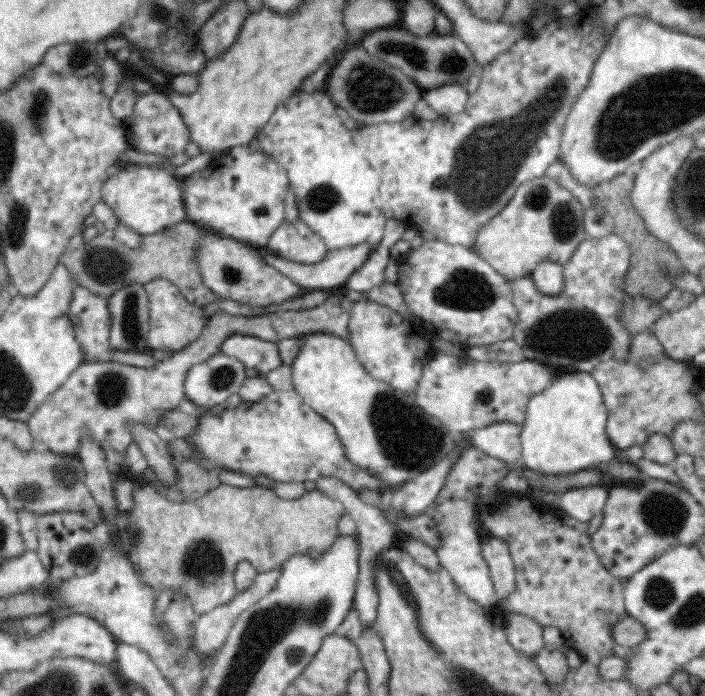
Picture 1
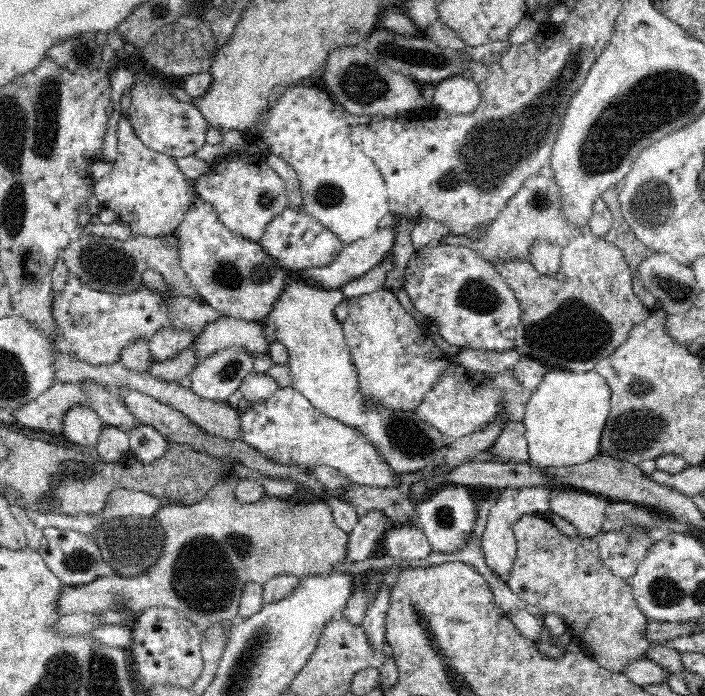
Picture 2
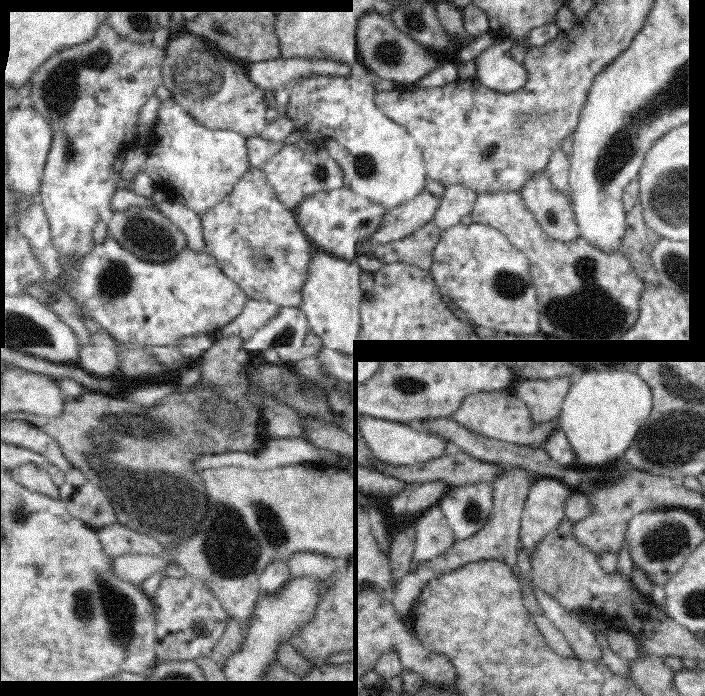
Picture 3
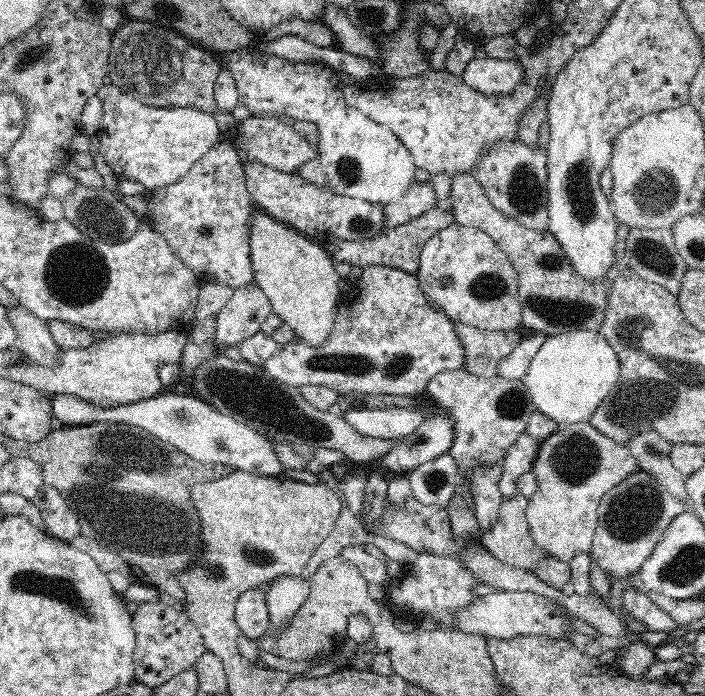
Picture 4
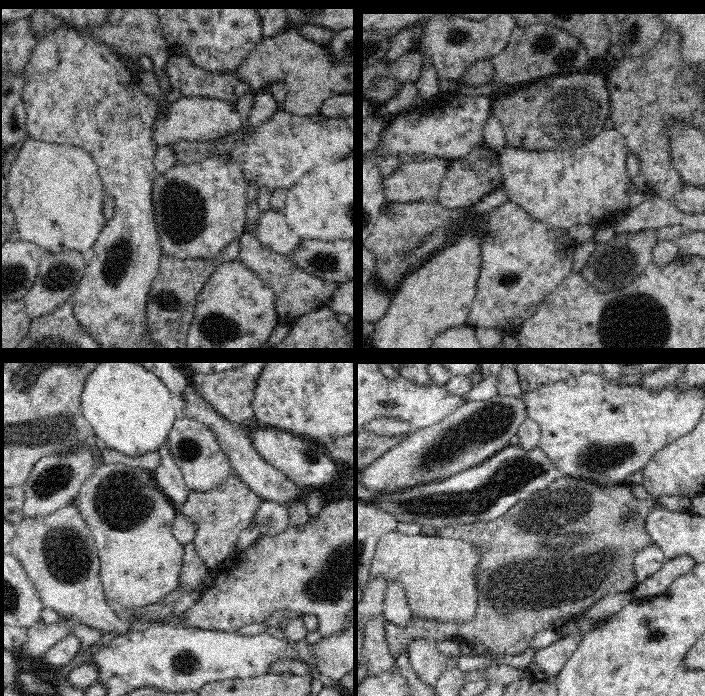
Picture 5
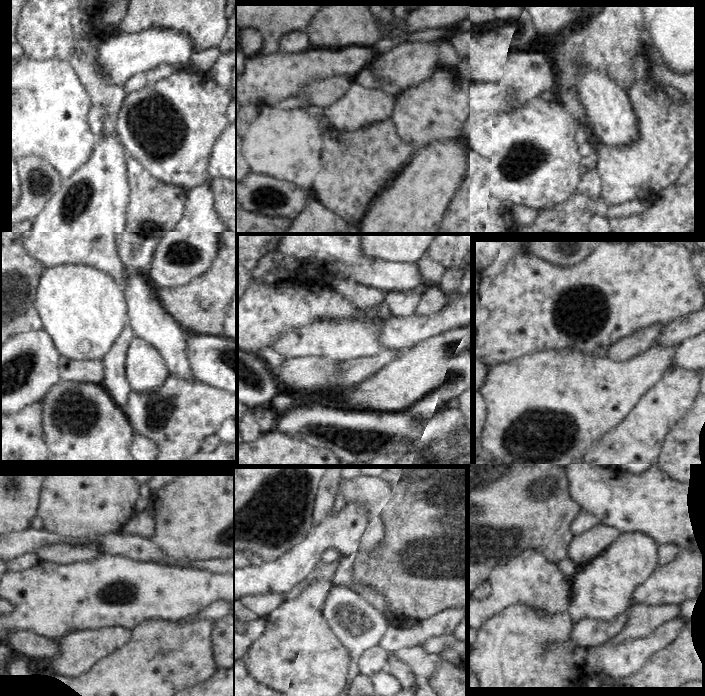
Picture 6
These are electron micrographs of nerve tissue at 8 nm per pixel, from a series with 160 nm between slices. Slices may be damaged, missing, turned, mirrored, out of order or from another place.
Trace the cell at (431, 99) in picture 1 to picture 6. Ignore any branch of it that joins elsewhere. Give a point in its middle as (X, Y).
(120, 56)

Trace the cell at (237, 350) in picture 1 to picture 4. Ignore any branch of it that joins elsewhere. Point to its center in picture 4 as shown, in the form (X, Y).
(213, 297)

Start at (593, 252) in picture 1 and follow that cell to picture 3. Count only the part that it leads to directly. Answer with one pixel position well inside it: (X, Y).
(588, 297)

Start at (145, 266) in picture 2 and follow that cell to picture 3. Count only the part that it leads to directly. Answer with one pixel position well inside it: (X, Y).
(149, 234)

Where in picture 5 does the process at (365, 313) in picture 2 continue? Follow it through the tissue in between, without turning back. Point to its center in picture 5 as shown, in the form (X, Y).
(320, 387)

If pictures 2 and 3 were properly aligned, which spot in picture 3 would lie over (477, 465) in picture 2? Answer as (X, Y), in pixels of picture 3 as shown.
(509, 464)

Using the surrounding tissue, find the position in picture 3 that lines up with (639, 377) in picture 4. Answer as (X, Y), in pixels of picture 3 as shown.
(677, 409)

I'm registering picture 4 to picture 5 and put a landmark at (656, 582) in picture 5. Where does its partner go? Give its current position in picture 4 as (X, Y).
(46, 529)

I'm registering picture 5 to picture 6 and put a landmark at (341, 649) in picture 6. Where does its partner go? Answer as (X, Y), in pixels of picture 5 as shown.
(416, 687)

